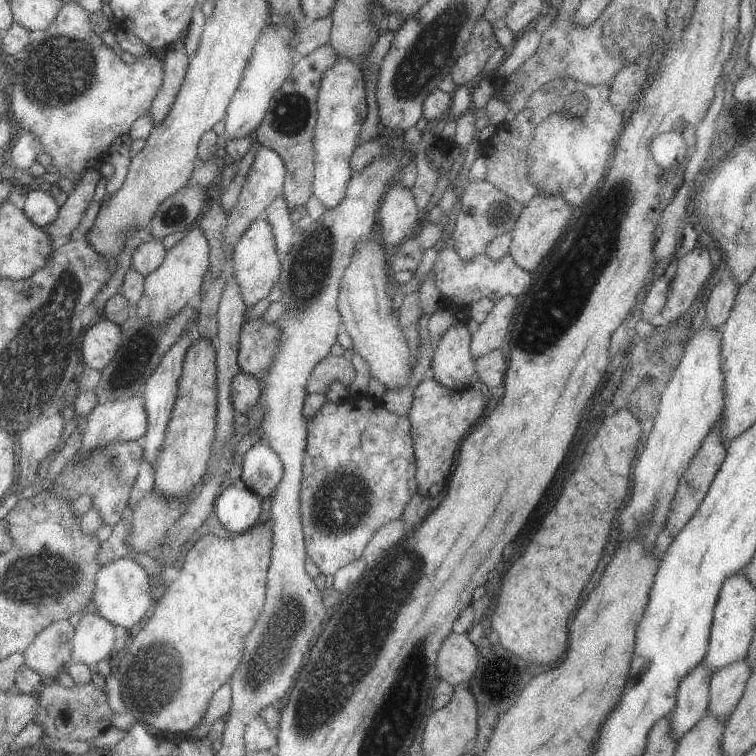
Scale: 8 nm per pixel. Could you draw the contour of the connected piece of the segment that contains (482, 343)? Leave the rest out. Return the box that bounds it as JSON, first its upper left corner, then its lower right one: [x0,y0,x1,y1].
[469,296,515,360]

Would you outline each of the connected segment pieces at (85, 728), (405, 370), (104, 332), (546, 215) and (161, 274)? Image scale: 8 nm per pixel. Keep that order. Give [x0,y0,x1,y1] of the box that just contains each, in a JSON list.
[[33,680,113,740],[339,236,411,390],[81,318,121,370],[509,192,571,270],[135,224,211,326]]

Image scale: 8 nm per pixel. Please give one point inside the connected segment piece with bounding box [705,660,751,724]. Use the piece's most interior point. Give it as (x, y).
(726, 687)

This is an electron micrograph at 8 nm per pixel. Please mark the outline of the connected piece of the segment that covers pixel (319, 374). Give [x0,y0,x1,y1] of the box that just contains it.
[305,356,355,394]

